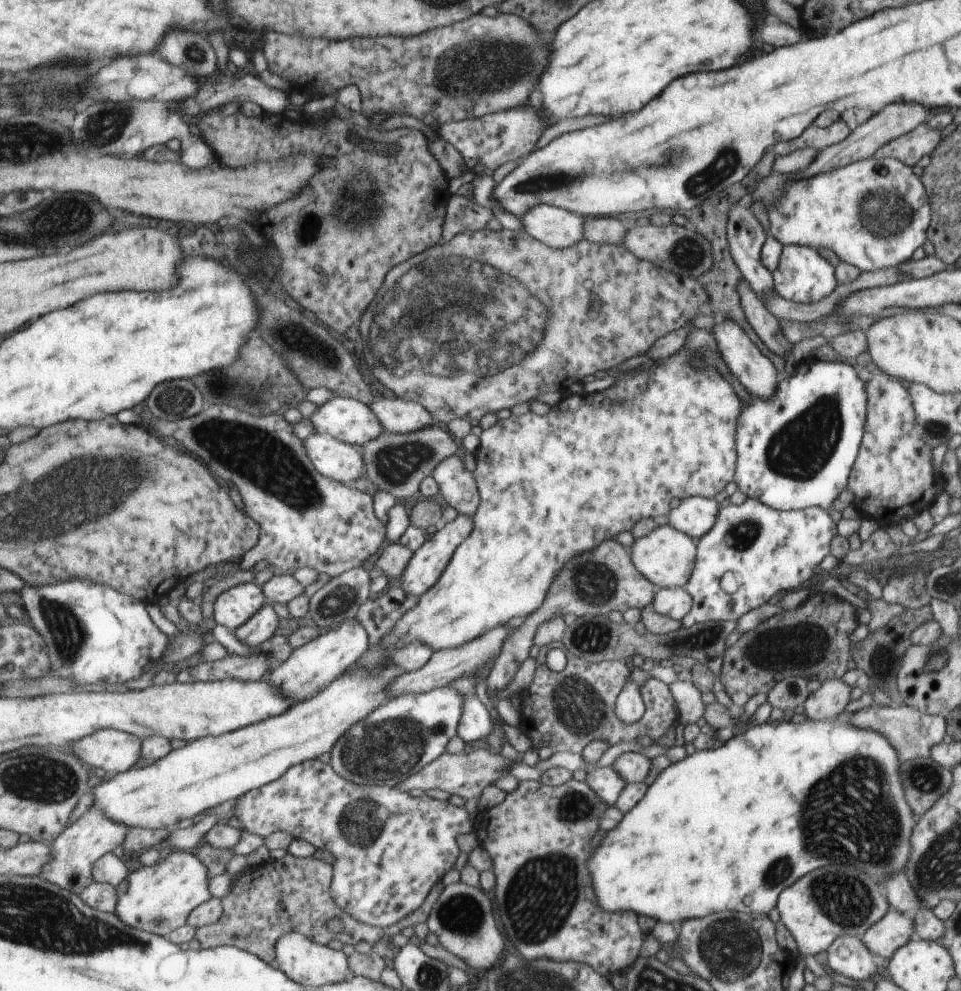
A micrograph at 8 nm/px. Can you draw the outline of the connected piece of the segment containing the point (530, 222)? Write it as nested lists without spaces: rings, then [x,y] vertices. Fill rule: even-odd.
[[[533,206],[520,218],[529,236],[553,249],[569,248],[581,238],[581,220],[571,211],[556,206]]]

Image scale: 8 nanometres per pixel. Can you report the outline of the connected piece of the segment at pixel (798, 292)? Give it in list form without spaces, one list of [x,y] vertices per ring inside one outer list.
[[[769,235],[765,240],[764,248],[761,248],[761,264],[772,273],[773,290],[775,294],[785,300],[799,302],[801,304],[813,304],[825,299],[835,288],[833,268],[829,262],[825,262],[813,248],[809,246],[797,246],[787,244],[784,247],[775,237]]]

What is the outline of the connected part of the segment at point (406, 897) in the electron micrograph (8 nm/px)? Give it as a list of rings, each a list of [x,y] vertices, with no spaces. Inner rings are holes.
[[[319,759],[296,764],[279,780],[244,794],[233,816],[244,824],[244,829],[263,839],[274,832],[287,831],[295,839],[301,838],[318,850],[329,851],[336,857],[333,864],[333,900],[337,900],[345,912],[363,924],[373,924],[379,928],[391,927],[424,902],[431,886],[455,864],[457,834],[471,830],[471,819],[463,806],[458,807],[425,794],[410,796],[396,785],[353,784],[353,781],[339,776],[331,763],[325,764]]]

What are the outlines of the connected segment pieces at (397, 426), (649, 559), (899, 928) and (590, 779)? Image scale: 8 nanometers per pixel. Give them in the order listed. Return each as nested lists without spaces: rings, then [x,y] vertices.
[[[375,397],[368,404],[383,431],[395,434],[411,434],[421,428],[433,426],[433,418],[427,410],[413,401],[405,399]]]
[[[671,525],[659,526],[645,534],[643,538],[634,538],[629,552],[637,572],[659,589],[683,587],[692,575],[693,556],[696,556],[693,540]]]
[[[889,911],[861,936],[861,942],[874,956],[890,958],[903,944],[914,937],[911,916],[899,911]]]
[[[609,765],[586,772],[584,781],[607,806],[615,804],[626,785],[625,780],[619,778],[619,774]]]

